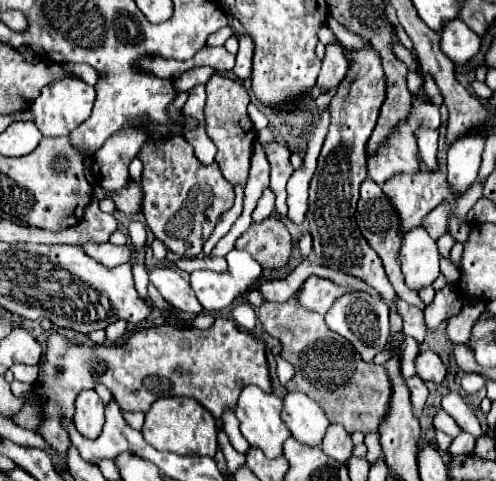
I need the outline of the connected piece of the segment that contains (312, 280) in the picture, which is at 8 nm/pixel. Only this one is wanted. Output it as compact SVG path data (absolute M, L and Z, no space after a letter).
M309 276L305 280L305 284L301 286L301 304L307 310L319 312L321 316L329 312L329 308L333 306L333 302L337 298L341 298L343 294L355 292L353 288L345 288L345 286L337 286L333 280L329 278L319 278L319 276Z

